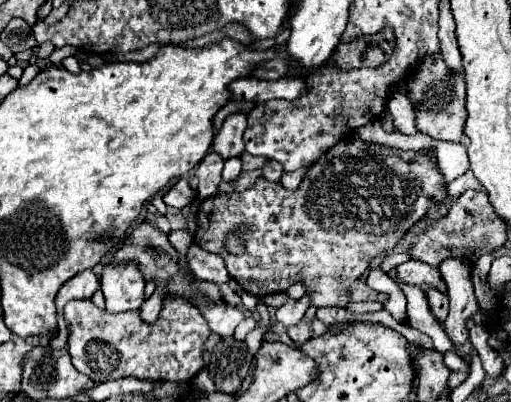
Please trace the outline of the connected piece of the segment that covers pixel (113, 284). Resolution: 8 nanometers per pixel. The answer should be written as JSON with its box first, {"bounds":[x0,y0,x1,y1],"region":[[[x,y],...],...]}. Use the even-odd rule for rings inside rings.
{"bounds":[102,262,144,312],"region":[[[130,262],[130,266],[104,266],[102,294],[108,312],[138,310],[144,302],[144,278],[136,264]]]}

